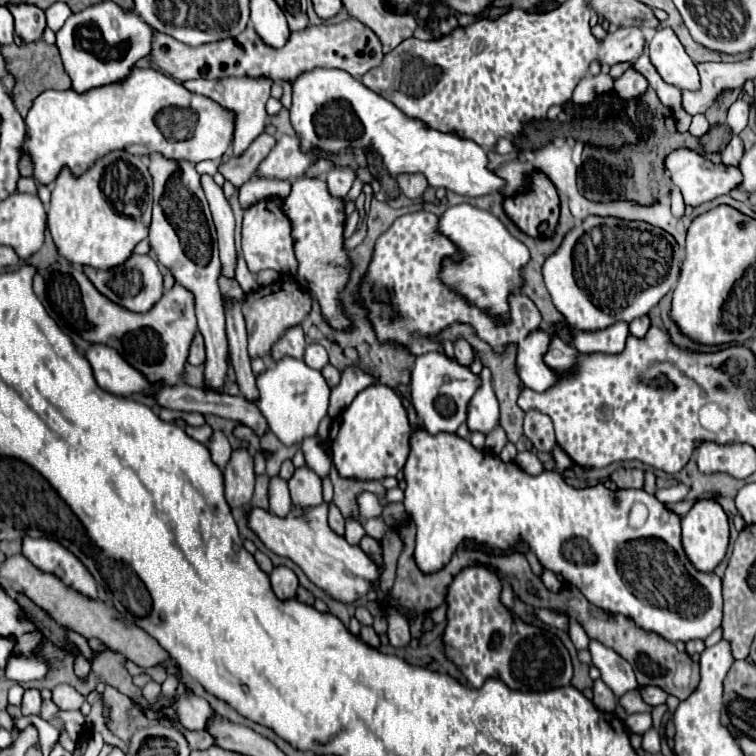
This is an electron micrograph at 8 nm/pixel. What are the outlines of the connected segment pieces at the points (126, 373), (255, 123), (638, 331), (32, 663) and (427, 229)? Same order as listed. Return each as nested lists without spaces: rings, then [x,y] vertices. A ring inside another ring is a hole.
[[[90,345],[84,351],[84,357],[92,365],[96,383],[114,395],[128,397],[132,393],[144,393],[144,389],[150,389],[154,385],[148,385],[136,369],[132,369],[114,349],[108,349],[108,345]]]
[[[226,77],[224,81],[186,81],[186,89],[198,95],[204,95],[228,111],[234,111],[234,135],[232,135],[232,151],[234,155],[242,155],[248,145],[264,131],[266,125],[266,101],[270,97],[272,81],[248,81],[248,77]]]
[[[648,315],[638,317],[636,321],[632,321],[632,323],[630,323],[630,333],[634,333],[634,337],[642,339],[642,337],[648,333],[650,325],[652,325],[652,321],[650,321],[650,317],[648,317]]]
[[[10,657],[6,663],[6,679],[14,683],[26,683],[34,679],[44,679],[52,669],[50,659],[40,657]]]
[[[416,211],[416,213],[408,213],[398,217],[392,227],[388,231],[384,231],[374,245],[372,251],[372,259],[368,265],[368,271],[364,275],[364,279],[360,281],[360,305],[368,311],[368,319],[376,331],[376,337],[380,343],[398,343],[404,349],[408,349],[408,353],[412,355],[422,355],[428,351],[438,351],[438,341],[428,341],[428,331],[430,331],[430,323],[434,325],[434,331],[442,331],[444,327],[452,325],[452,323],[470,324],[476,335],[486,341],[488,345],[492,345],[492,349],[496,353],[504,353],[506,347],[510,343],[518,345],[524,337],[528,337],[532,331],[540,329],[542,323],[542,315],[538,311],[538,307],[522,293],[516,293],[510,297],[510,317],[512,323],[504,325],[504,323],[496,323],[492,317],[488,317],[488,313],[468,305],[468,301],[464,301],[462,297],[456,297],[450,289],[444,289],[444,285],[440,285],[440,279],[436,277],[436,269],[440,267],[440,257],[444,257],[444,253],[452,253],[454,245],[450,241],[444,241],[444,237],[436,237],[436,215],[430,211]]]

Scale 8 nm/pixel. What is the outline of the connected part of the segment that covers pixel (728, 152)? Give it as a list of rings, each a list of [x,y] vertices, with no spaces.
[[[732,135],[730,143],[728,143],[726,149],[722,151],[722,163],[736,167],[736,165],[740,163],[742,155],[744,155],[744,145],[742,145],[742,141],[740,141],[738,135]]]

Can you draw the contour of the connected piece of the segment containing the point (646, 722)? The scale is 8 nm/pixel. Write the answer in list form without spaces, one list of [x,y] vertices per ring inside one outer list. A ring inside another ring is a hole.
[[[634,713],[634,715],[628,715],[624,725],[628,727],[630,733],[636,733],[636,735],[644,735],[650,727],[652,727],[652,715],[650,713]]]

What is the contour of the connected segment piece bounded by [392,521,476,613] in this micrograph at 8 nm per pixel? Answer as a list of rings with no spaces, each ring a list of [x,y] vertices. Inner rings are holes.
[[[412,521],[404,523],[400,529],[400,535],[404,539],[404,551],[402,551],[402,557],[398,559],[398,571],[396,571],[396,581],[394,581],[394,587],[392,587],[392,595],[394,595],[394,603],[400,603],[402,607],[410,609],[412,613],[422,613],[426,609],[436,609],[444,603],[446,599],[446,591],[448,591],[448,585],[452,583],[452,579],[468,565],[474,565],[474,553],[476,551],[466,551],[466,549],[458,549],[456,553],[456,559],[460,563],[466,563],[466,565],[452,565],[452,561],[438,573],[432,573],[432,575],[424,575],[418,567],[416,567],[416,561],[414,561],[414,537],[416,537],[416,527],[412,525]]]

